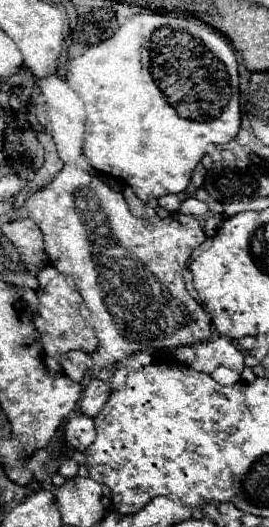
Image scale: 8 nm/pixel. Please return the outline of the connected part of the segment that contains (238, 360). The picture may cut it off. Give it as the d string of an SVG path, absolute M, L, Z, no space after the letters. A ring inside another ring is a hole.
M226 337L200 341L196 345L196 361L192 363L192 367L202 373L212 373L218 365L230 367L240 373L244 369L244 353Z

